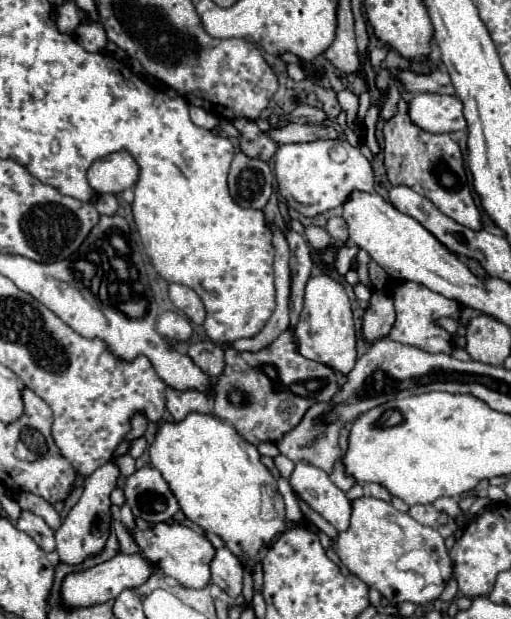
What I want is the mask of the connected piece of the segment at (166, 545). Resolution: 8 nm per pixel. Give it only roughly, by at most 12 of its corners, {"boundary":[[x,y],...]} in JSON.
{"boundary":[[183,523],[131,533],[141,553],[183,587],[211,583],[215,547]]}

